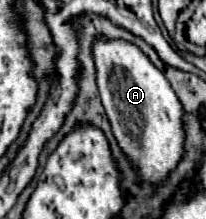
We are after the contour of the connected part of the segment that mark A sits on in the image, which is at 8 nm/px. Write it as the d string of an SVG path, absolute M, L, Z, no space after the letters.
M97 35L93 59L97 89L119 147L137 167L141 181L161 183L183 157L183 107L179 107L175 91L151 59L125 39Z

